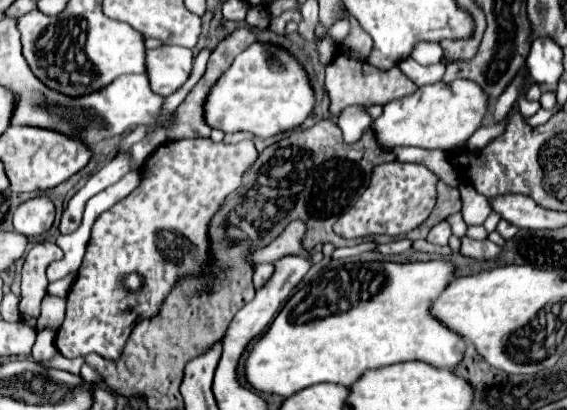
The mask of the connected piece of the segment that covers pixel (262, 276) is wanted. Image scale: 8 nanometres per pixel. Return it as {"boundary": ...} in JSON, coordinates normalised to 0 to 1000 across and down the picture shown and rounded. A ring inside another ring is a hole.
{"boundary":[[[453,644],[450,663],[446,663],[446,693],[450,702],[464,702],[464,693],[474,683],[474,673],[481,668],[481,644]]]}

